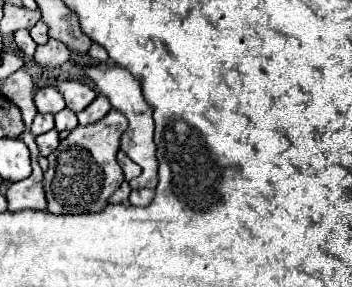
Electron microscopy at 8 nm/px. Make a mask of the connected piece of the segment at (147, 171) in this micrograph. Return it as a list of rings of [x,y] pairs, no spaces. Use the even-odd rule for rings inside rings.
[[[90,65],[84,69],[84,75],[88,75],[90,81],[96,83],[96,87],[100,89],[100,93],[104,93],[114,109],[120,109],[130,125],[122,135],[122,151],[142,167],[142,175],[130,181],[132,189],[154,189],[158,185],[158,161],[156,161],[156,145],[154,145],[154,119],[152,119],[152,105],[146,103],[140,83],[120,65],[106,65],[106,69],[102,65]]]

